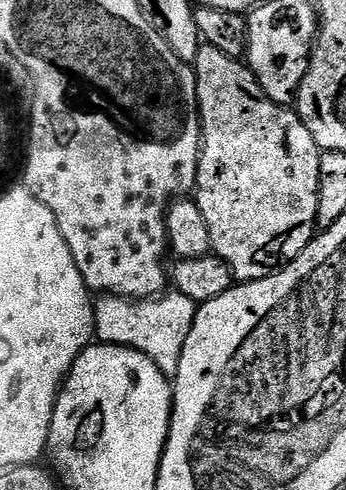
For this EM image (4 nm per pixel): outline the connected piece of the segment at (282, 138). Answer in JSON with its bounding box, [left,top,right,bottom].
[193,43,320,282]

